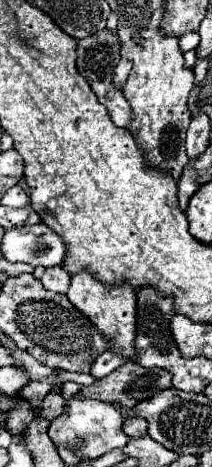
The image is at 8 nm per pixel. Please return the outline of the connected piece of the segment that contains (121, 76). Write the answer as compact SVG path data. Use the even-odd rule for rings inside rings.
M121 59L119 65L117 65L115 71L113 71L113 85L117 85L117 89L121 89L121 85L125 85L129 71L131 71L131 61Z

